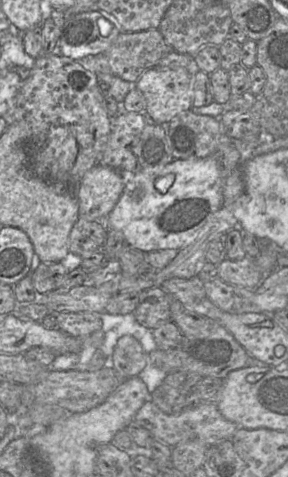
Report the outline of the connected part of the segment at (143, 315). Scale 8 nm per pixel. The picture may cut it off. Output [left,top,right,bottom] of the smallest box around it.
[133,287,172,329]

